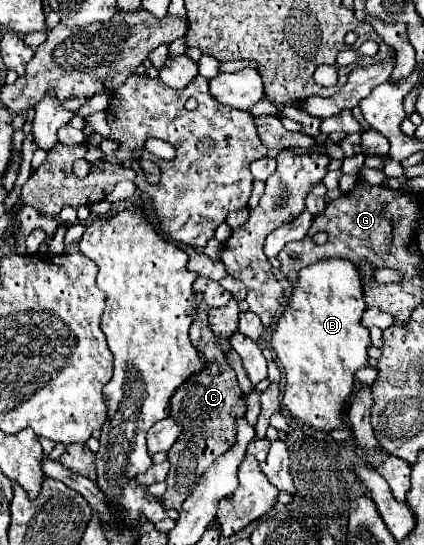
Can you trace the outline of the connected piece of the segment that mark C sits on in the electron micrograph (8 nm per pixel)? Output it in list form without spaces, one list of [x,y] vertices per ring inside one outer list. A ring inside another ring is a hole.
[[[198,309],[194,315],[190,325],[190,339],[192,345],[202,353],[204,369],[188,377],[170,399],[170,417],[176,421],[176,425],[182,425],[182,433],[176,439],[176,445],[172,445],[172,449],[166,453],[170,473],[166,477],[168,489],[162,497],[164,509],[180,509],[212,461],[232,447],[236,441],[236,417],[246,413],[246,397],[240,391],[236,373],[226,363],[226,353],[223,351],[232,348],[230,340],[221,339],[210,329],[204,309]],[[214,347],[218,349],[215,360]]]

